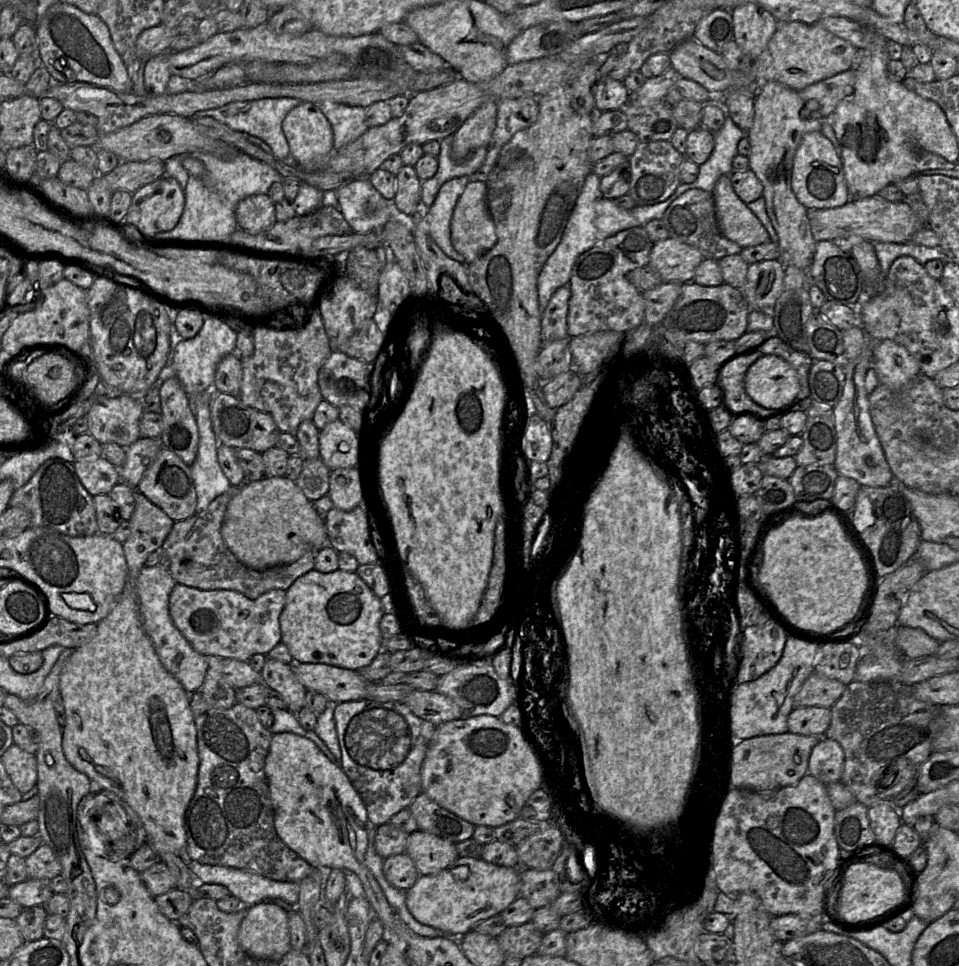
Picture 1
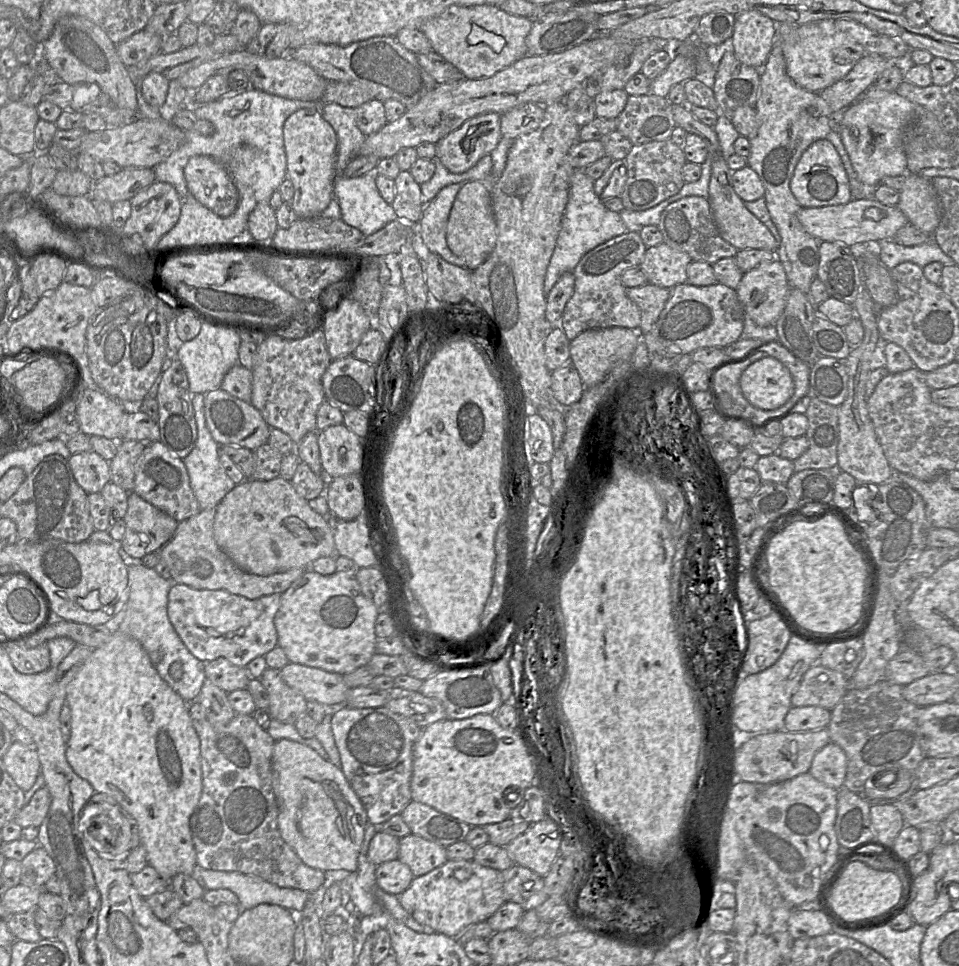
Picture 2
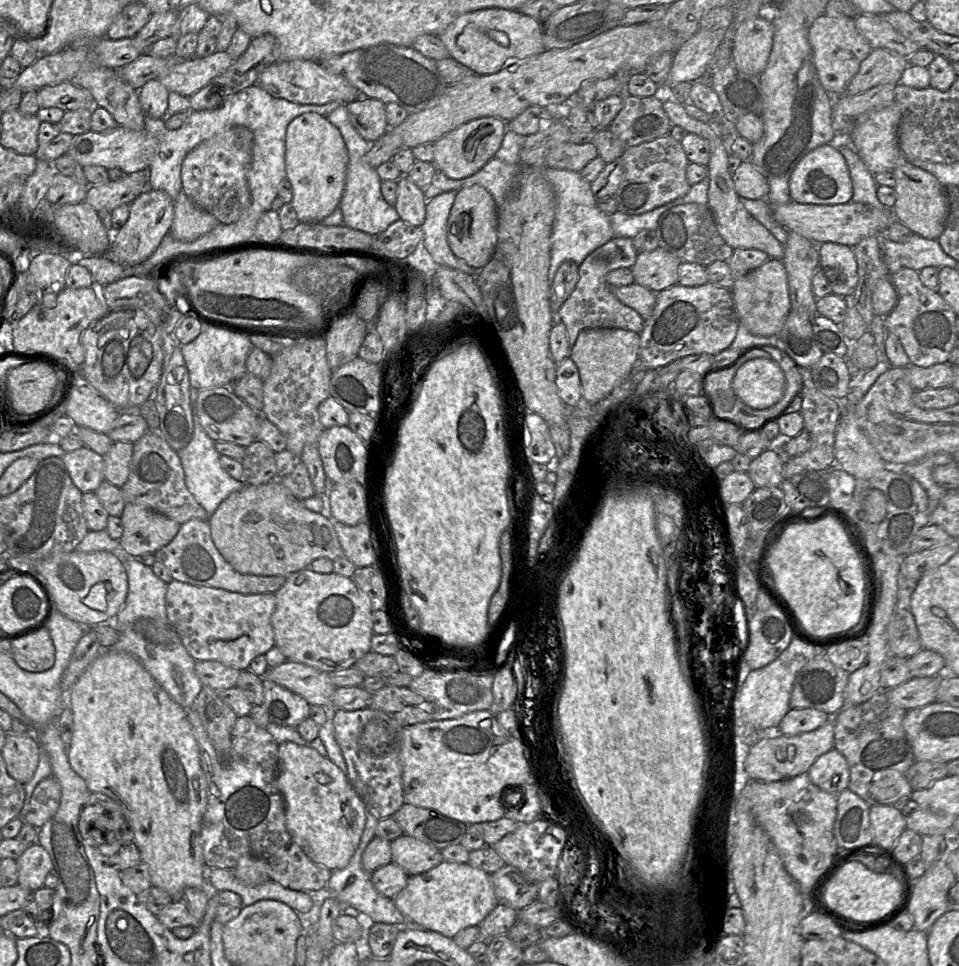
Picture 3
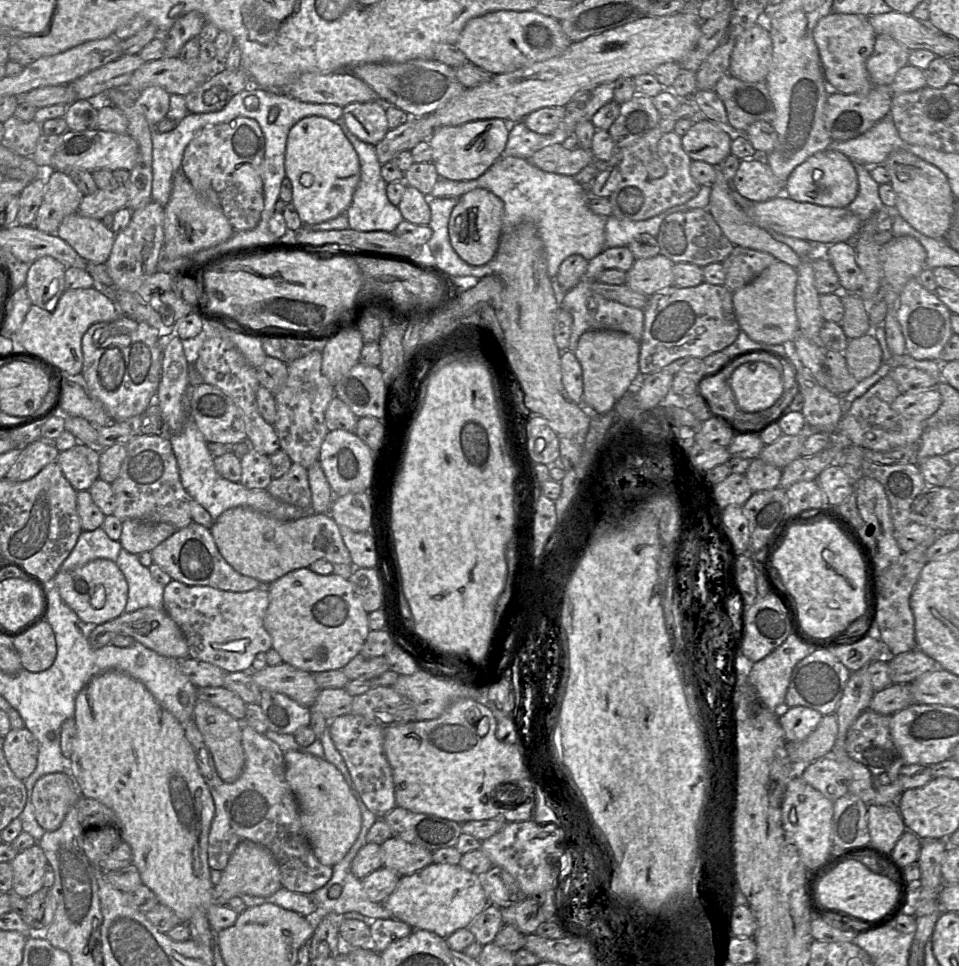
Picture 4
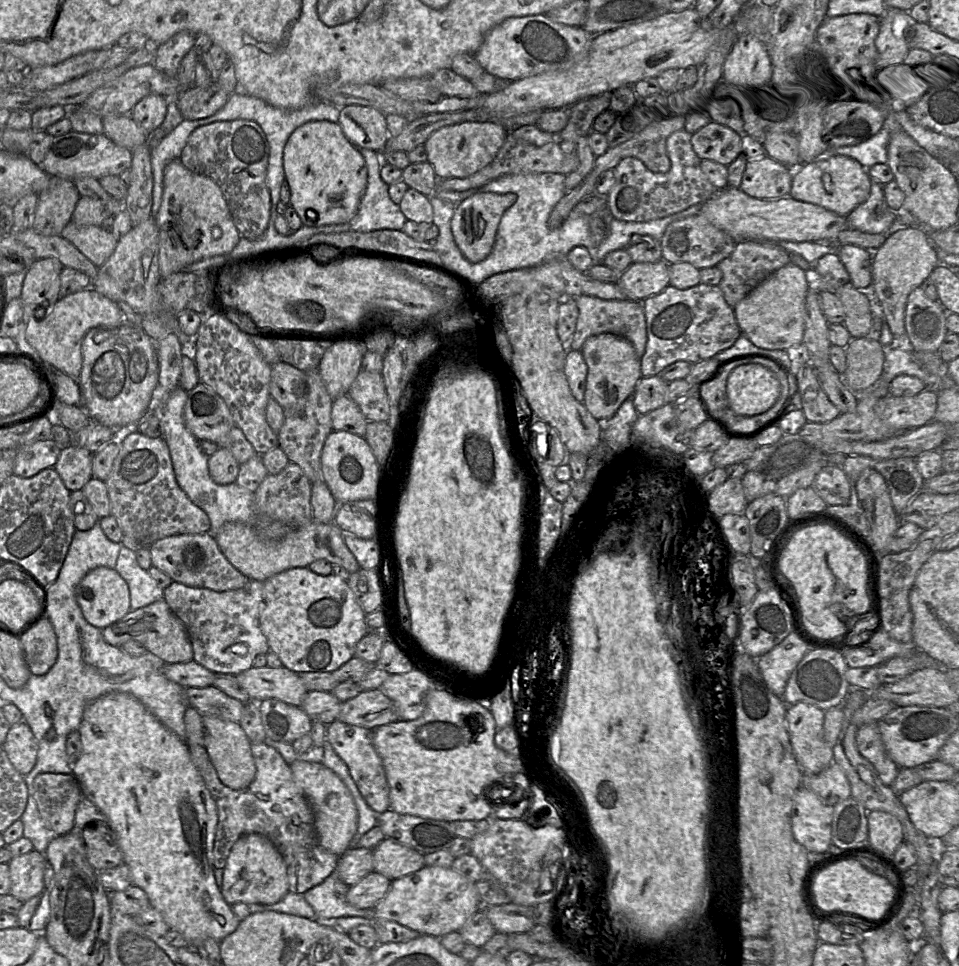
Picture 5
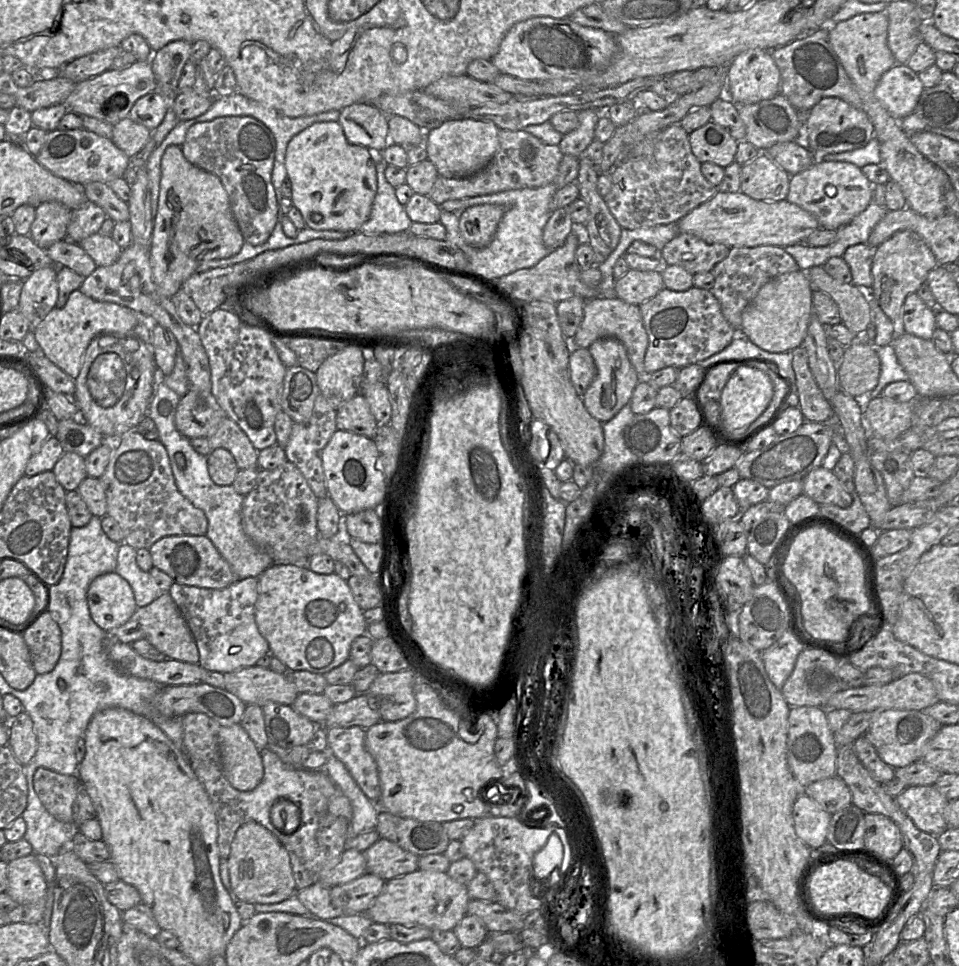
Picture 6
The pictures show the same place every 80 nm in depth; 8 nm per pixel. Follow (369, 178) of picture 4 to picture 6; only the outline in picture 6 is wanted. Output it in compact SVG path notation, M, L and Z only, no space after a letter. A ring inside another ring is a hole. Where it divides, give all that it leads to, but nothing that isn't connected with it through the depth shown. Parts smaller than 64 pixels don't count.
M368 148L375 162L377 173L377 192L373 200L369 218L360 226L360 232L370 235L408 231L412 224L405 206L400 204L395 188L386 180L386 161L382 152Z

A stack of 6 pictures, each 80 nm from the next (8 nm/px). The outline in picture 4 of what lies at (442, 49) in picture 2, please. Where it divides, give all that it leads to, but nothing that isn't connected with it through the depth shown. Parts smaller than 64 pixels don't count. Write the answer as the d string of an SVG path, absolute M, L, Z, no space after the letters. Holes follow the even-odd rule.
M501 10L470 19L455 45L465 54L469 63L498 75L559 56L571 44L560 21L555 18L534 10Z

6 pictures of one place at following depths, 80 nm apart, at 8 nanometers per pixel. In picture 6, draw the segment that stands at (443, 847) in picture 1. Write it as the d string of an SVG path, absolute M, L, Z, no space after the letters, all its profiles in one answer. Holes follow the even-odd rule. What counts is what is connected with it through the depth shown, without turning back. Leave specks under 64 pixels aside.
M379 838L362 853L367 873L374 874L384 881L418 870L418 856L384 838Z

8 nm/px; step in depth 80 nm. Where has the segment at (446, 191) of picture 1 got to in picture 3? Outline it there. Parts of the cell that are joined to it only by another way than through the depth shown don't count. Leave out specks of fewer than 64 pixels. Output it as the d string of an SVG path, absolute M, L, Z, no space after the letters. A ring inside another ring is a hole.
M455 190L444 192L426 200L425 220L421 225L423 243L437 265L472 275L476 268L457 257L447 242L447 218L457 192Z

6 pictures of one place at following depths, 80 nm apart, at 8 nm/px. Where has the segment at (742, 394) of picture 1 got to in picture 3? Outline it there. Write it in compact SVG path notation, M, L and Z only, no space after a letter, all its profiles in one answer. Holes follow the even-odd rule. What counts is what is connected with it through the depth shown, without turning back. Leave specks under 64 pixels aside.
M753 351L743 356L733 367L712 373L705 381L705 390L710 395L717 415L733 418L745 427L757 428L766 421L776 417L784 408L784 396L780 402L771 408L756 410L747 406L737 396L733 388L733 380L737 371L747 362L754 360L769 360L773 357L766 351Z

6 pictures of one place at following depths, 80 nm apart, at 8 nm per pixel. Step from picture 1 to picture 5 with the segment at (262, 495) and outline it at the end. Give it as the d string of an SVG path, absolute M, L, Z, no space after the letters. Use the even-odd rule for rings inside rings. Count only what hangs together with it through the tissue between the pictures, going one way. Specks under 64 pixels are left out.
M313 520L304 527L291 530L280 540L271 540L259 536L249 525L227 522L219 529L215 540L227 560L249 580L265 582L283 571L298 567L307 568L319 559L324 559L332 565L340 565L350 574L361 569L344 542L342 530L335 523L321 523Z

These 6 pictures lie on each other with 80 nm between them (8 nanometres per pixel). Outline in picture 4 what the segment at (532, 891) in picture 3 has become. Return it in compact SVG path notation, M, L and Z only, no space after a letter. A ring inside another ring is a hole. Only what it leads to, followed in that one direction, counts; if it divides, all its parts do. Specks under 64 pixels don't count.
M494 866L479 878L489 904L504 908L527 898L518 881L502 867Z

